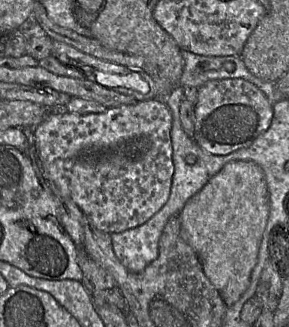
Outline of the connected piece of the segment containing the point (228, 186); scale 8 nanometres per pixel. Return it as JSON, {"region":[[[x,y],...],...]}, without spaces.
{"region":[[[232,161],[192,196],[179,214],[180,235],[195,251],[204,274],[225,304],[233,305],[250,283],[269,216],[269,191],[262,168],[252,161]]]}

